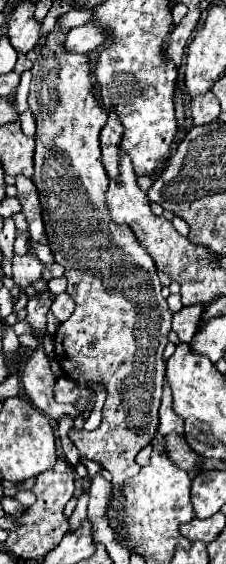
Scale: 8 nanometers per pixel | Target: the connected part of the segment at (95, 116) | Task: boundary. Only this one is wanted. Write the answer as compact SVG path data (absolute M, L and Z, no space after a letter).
M55 27L47 37L47 43L39 51L39 57L31 69L33 81L29 91L29 109L35 113L37 133L35 133L35 175L45 231L49 237L49 247L55 261L65 267L65 277L69 281L67 295L75 301L75 313L59 325L55 333L55 357L63 373L77 383L77 387L91 387L95 383L105 387L107 399L103 405L101 425L93 431L71 429L69 439L79 449L81 457L99 461L113 475L113 509L125 509L123 483L139 473L135 455L151 443L159 427L159 405L165 381L165 361L163 349L167 345L167 333L171 331L169 307L161 295L161 285L157 281L155 263L149 253L137 243L137 237L125 225L117 225L109 219L105 207L105 189L109 177L101 165L101 145L99 133L107 123L107 111L97 103L93 95L93 83L89 77L87 55L69 55L61 49L67 29Z

